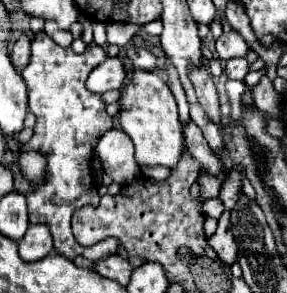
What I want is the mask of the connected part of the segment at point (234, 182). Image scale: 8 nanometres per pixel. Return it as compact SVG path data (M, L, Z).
M231 169L227 180L221 188L221 196L219 196L225 210L231 210L237 204L241 190L243 190L241 175L236 170Z

